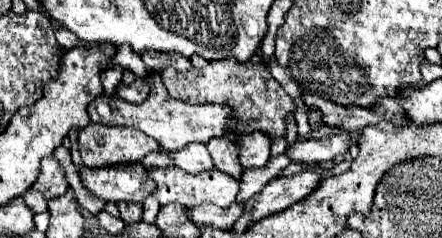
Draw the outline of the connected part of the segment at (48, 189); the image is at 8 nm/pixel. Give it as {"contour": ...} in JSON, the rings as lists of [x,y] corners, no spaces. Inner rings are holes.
{"contour":[[[44,158],[42,166],[40,166],[40,176],[32,186],[34,190],[40,190],[44,194],[46,200],[50,198],[58,198],[62,194],[66,194],[68,190],[68,182],[64,178],[64,170],[60,168],[56,158]]]}

